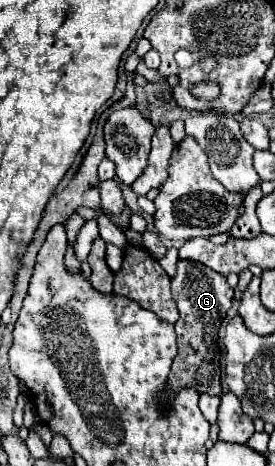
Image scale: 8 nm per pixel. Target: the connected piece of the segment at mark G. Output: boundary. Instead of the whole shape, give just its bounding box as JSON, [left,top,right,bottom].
[160,260,232,400]

